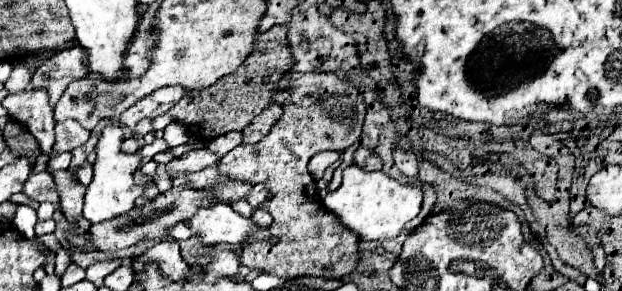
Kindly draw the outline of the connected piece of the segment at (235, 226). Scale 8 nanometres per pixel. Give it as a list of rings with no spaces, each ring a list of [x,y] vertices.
[[[216,204],[216,208],[202,208],[196,212],[192,220],[186,222],[196,236],[200,238],[202,246],[216,246],[216,244],[242,244],[242,242],[270,242],[276,244],[278,240],[270,234],[268,228],[258,226],[252,218],[244,218],[232,210],[230,204]]]

